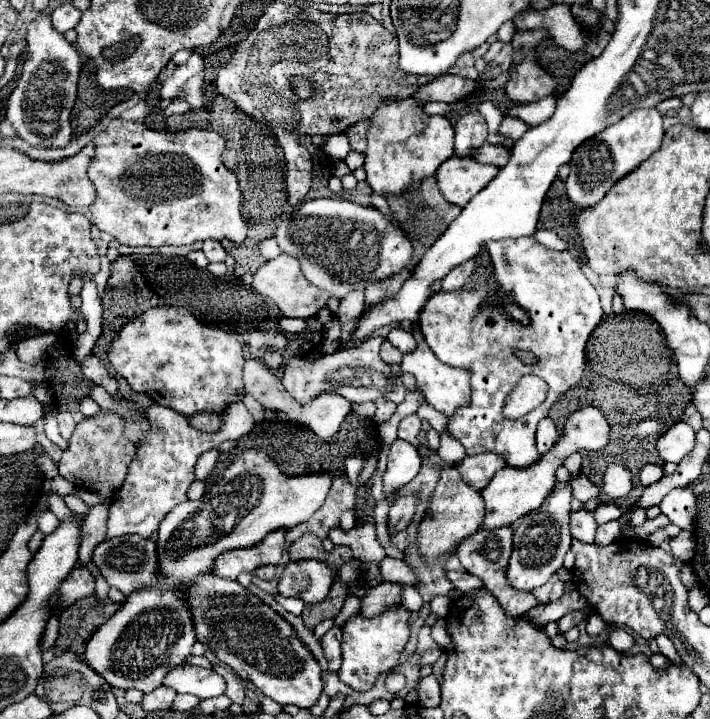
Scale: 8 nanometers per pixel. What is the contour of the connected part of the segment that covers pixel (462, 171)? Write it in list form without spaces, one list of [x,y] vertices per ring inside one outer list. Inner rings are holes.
[[[452,156],[436,170],[436,184],[448,202],[464,208],[496,174],[498,168],[492,164]]]

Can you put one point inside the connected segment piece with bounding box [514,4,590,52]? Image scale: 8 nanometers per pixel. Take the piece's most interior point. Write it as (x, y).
(566, 32)

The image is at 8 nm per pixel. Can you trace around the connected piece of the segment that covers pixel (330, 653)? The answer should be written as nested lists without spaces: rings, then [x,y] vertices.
[[[332,626],[324,636],[322,636],[322,650],[328,660],[328,672],[338,672],[340,662],[342,662],[342,652],[340,652],[340,640],[342,640],[342,628]]]

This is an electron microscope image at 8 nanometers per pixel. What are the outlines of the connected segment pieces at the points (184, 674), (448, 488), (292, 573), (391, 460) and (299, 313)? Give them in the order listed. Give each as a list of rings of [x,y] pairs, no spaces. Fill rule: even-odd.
[[[180,664],[180,668],[172,668],[166,674],[162,686],[174,688],[176,692],[190,692],[196,694],[200,700],[224,694],[224,678],[218,676],[214,670],[206,670],[192,664]]]
[[[448,466],[442,470],[442,478],[436,486],[436,492],[432,496],[430,508],[426,518],[422,520],[418,528],[418,548],[420,554],[428,560],[434,560],[438,556],[444,556],[452,552],[462,540],[472,536],[476,530],[480,530],[480,524],[484,520],[484,500],[478,490],[470,488],[458,474],[454,466]]]
[[[320,560],[288,562],[278,580],[278,592],[300,598],[306,604],[316,604],[328,596],[328,588],[332,588],[336,576],[338,572],[332,572],[332,568]]]
[[[396,440],[388,450],[388,466],[382,476],[384,486],[384,498],[388,502],[394,500],[394,496],[416,478],[420,472],[422,460],[416,452],[416,448],[404,440]]]
[[[280,254],[278,258],[266,262],[262,268],[258,268],[258,272],[254,274],[252,288],[256,292],[268,296],[272,302],[276,302],[280,312],[288,318],[310,318],[320,308],[324,308],[326,302],[332,298],[332,294],[328,294],[328,292],[316,288],[314,284],[310,284],[302,274],[300,262],[294,256],[288,256],[288,254]]]

